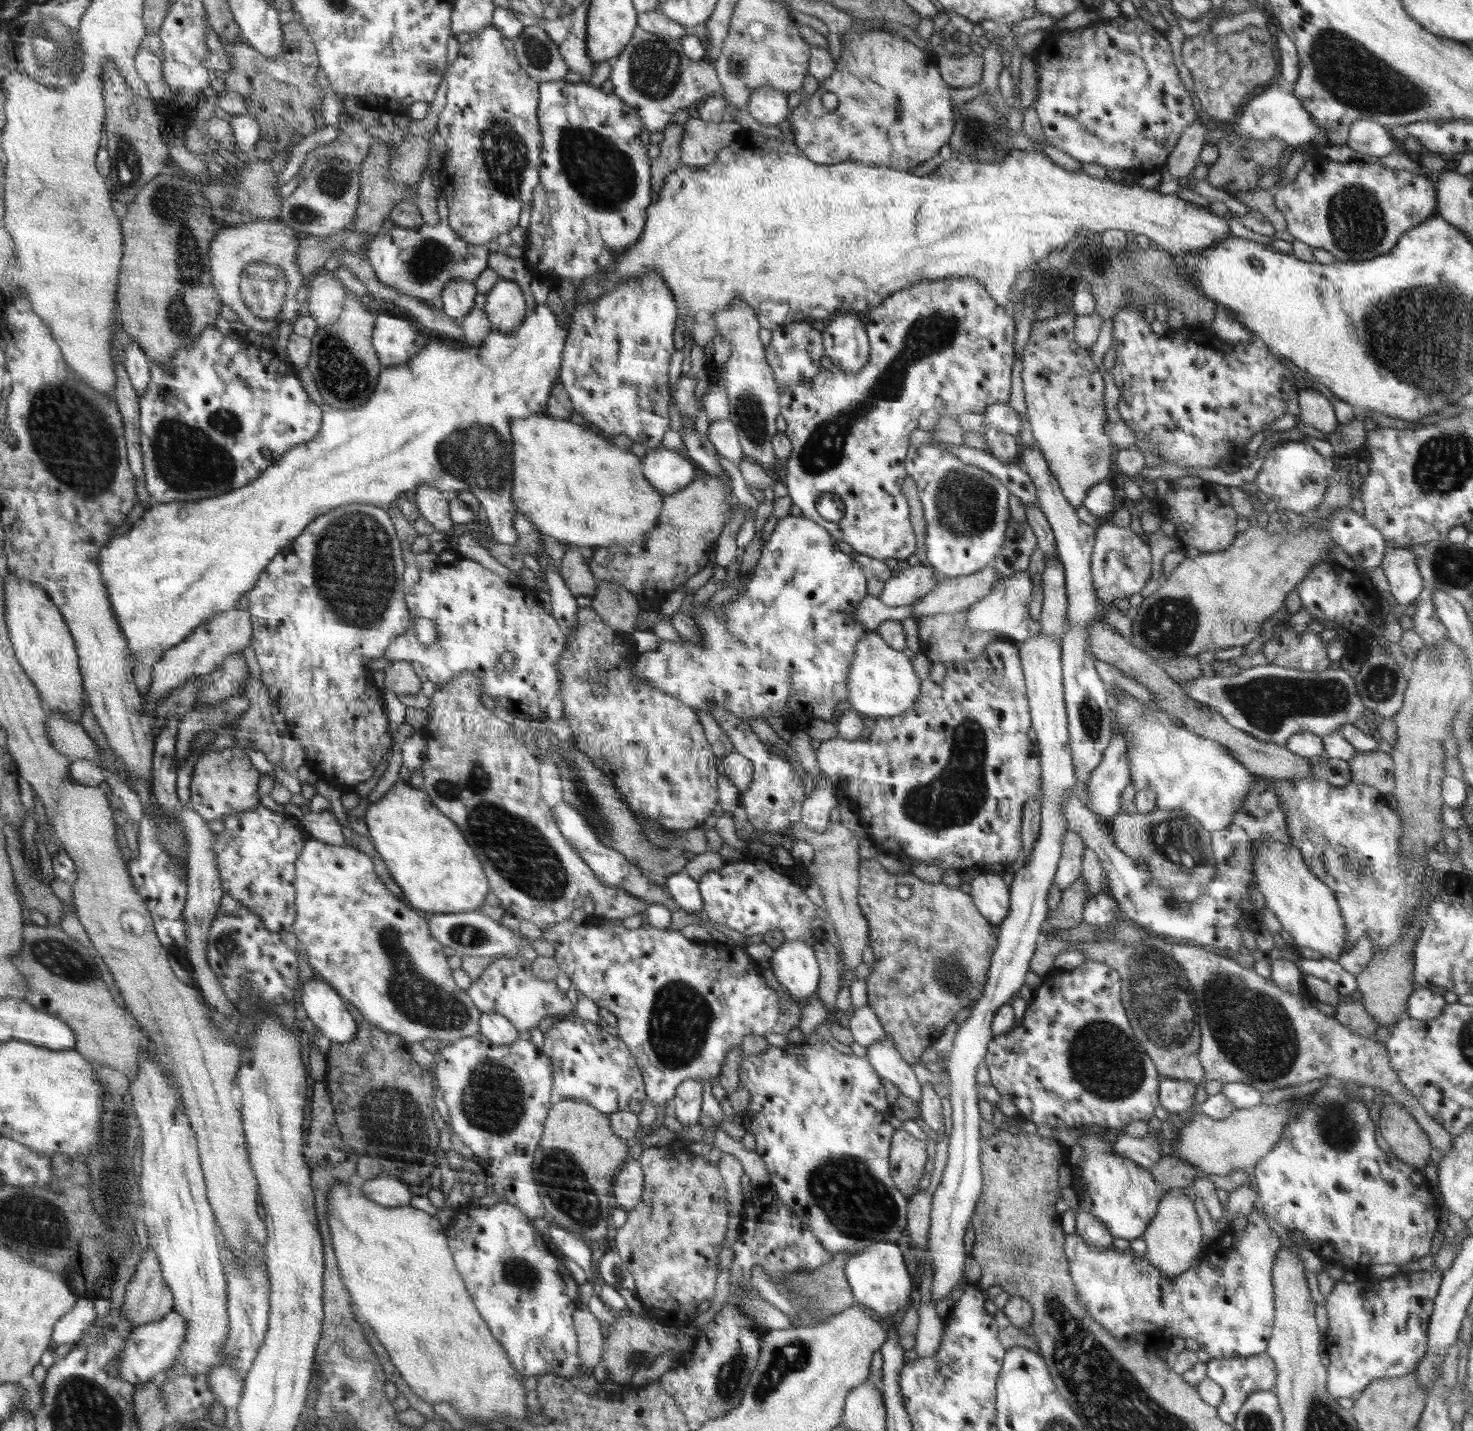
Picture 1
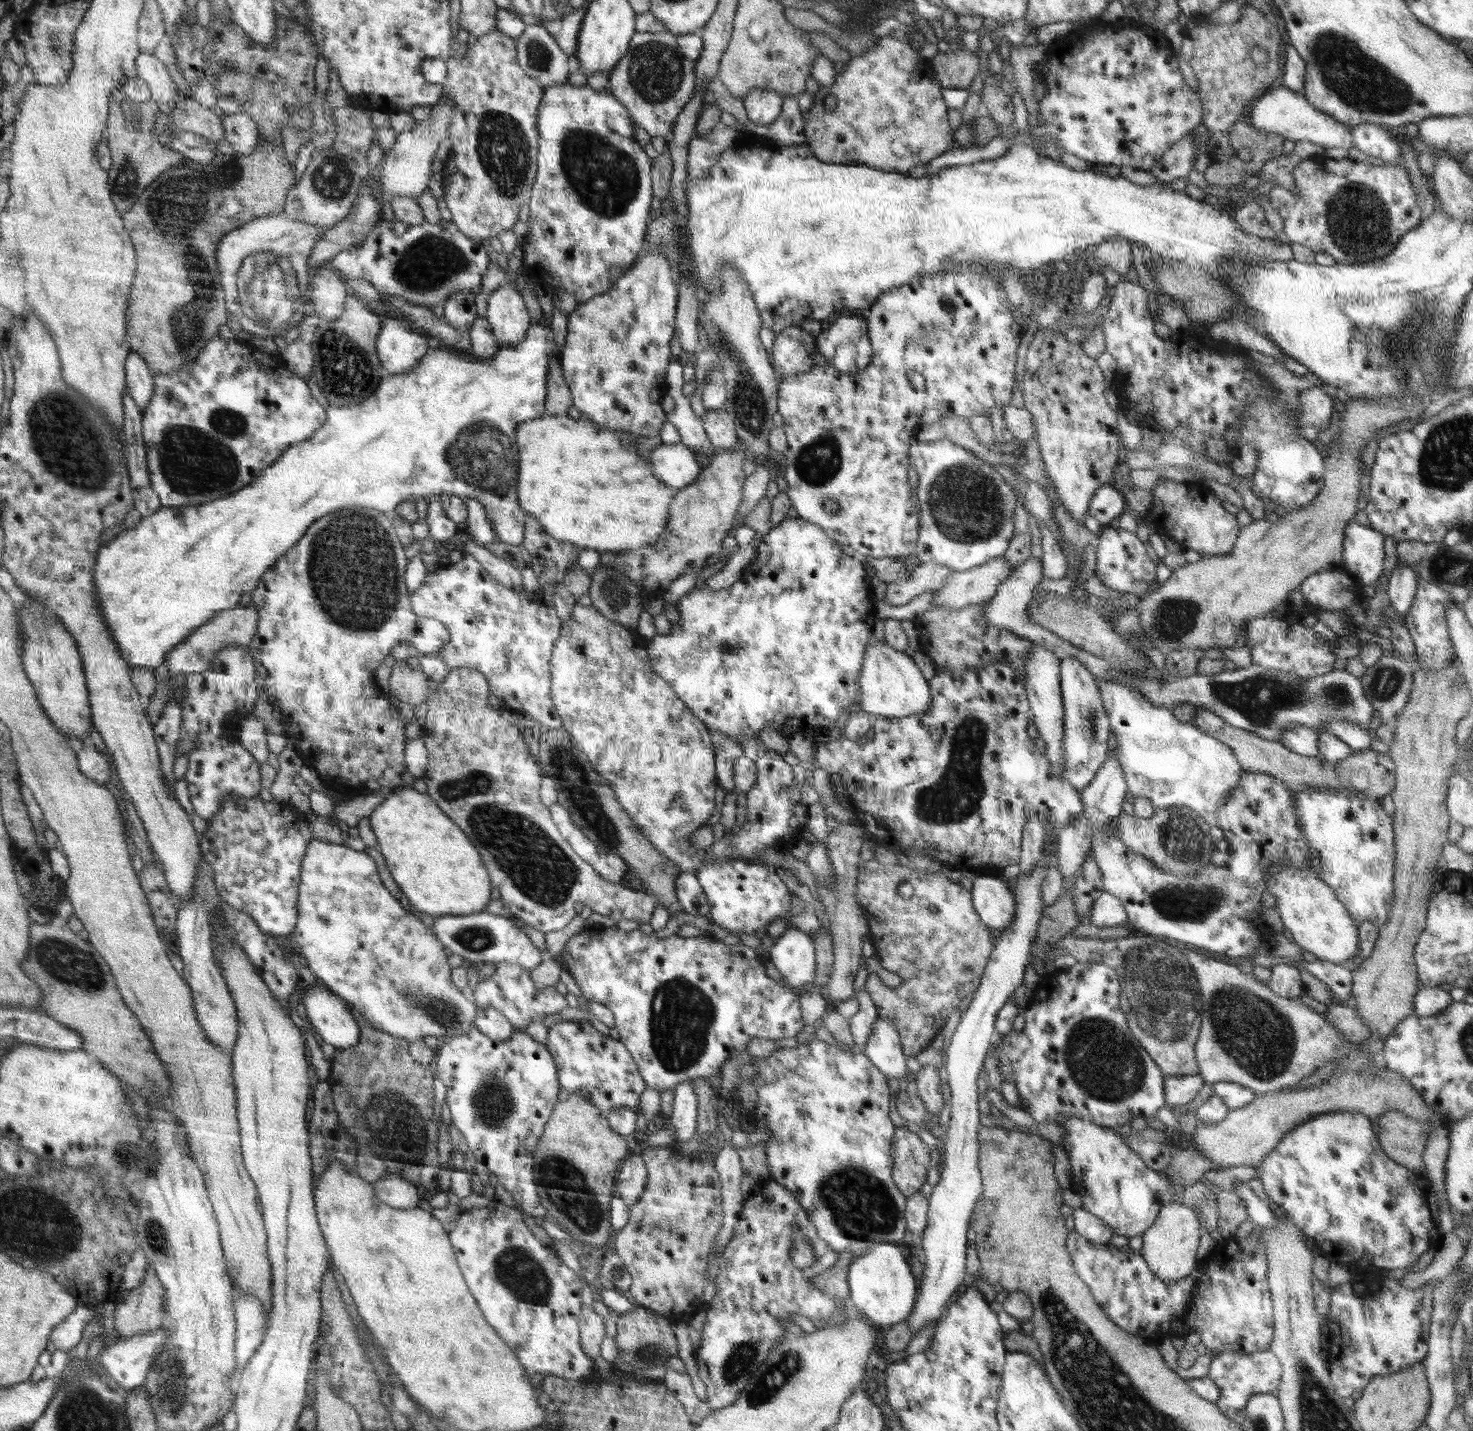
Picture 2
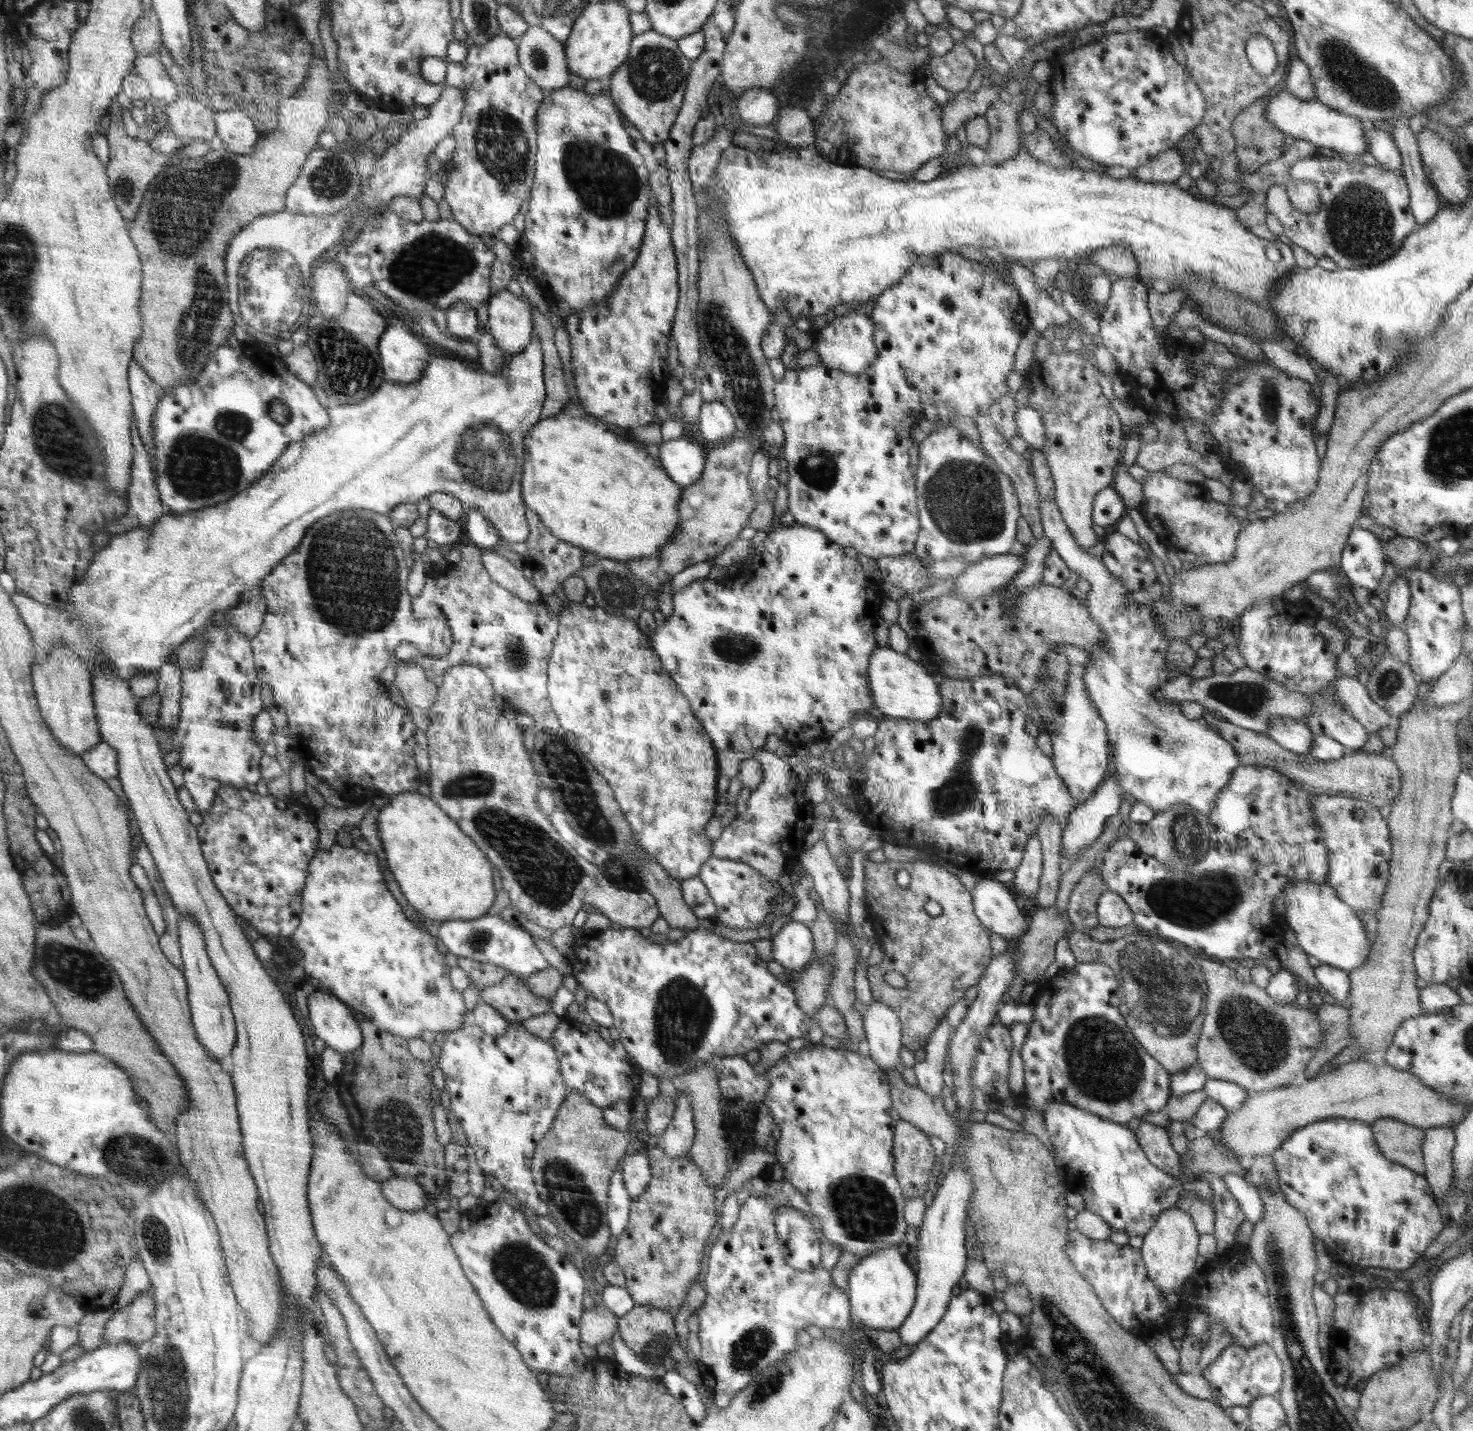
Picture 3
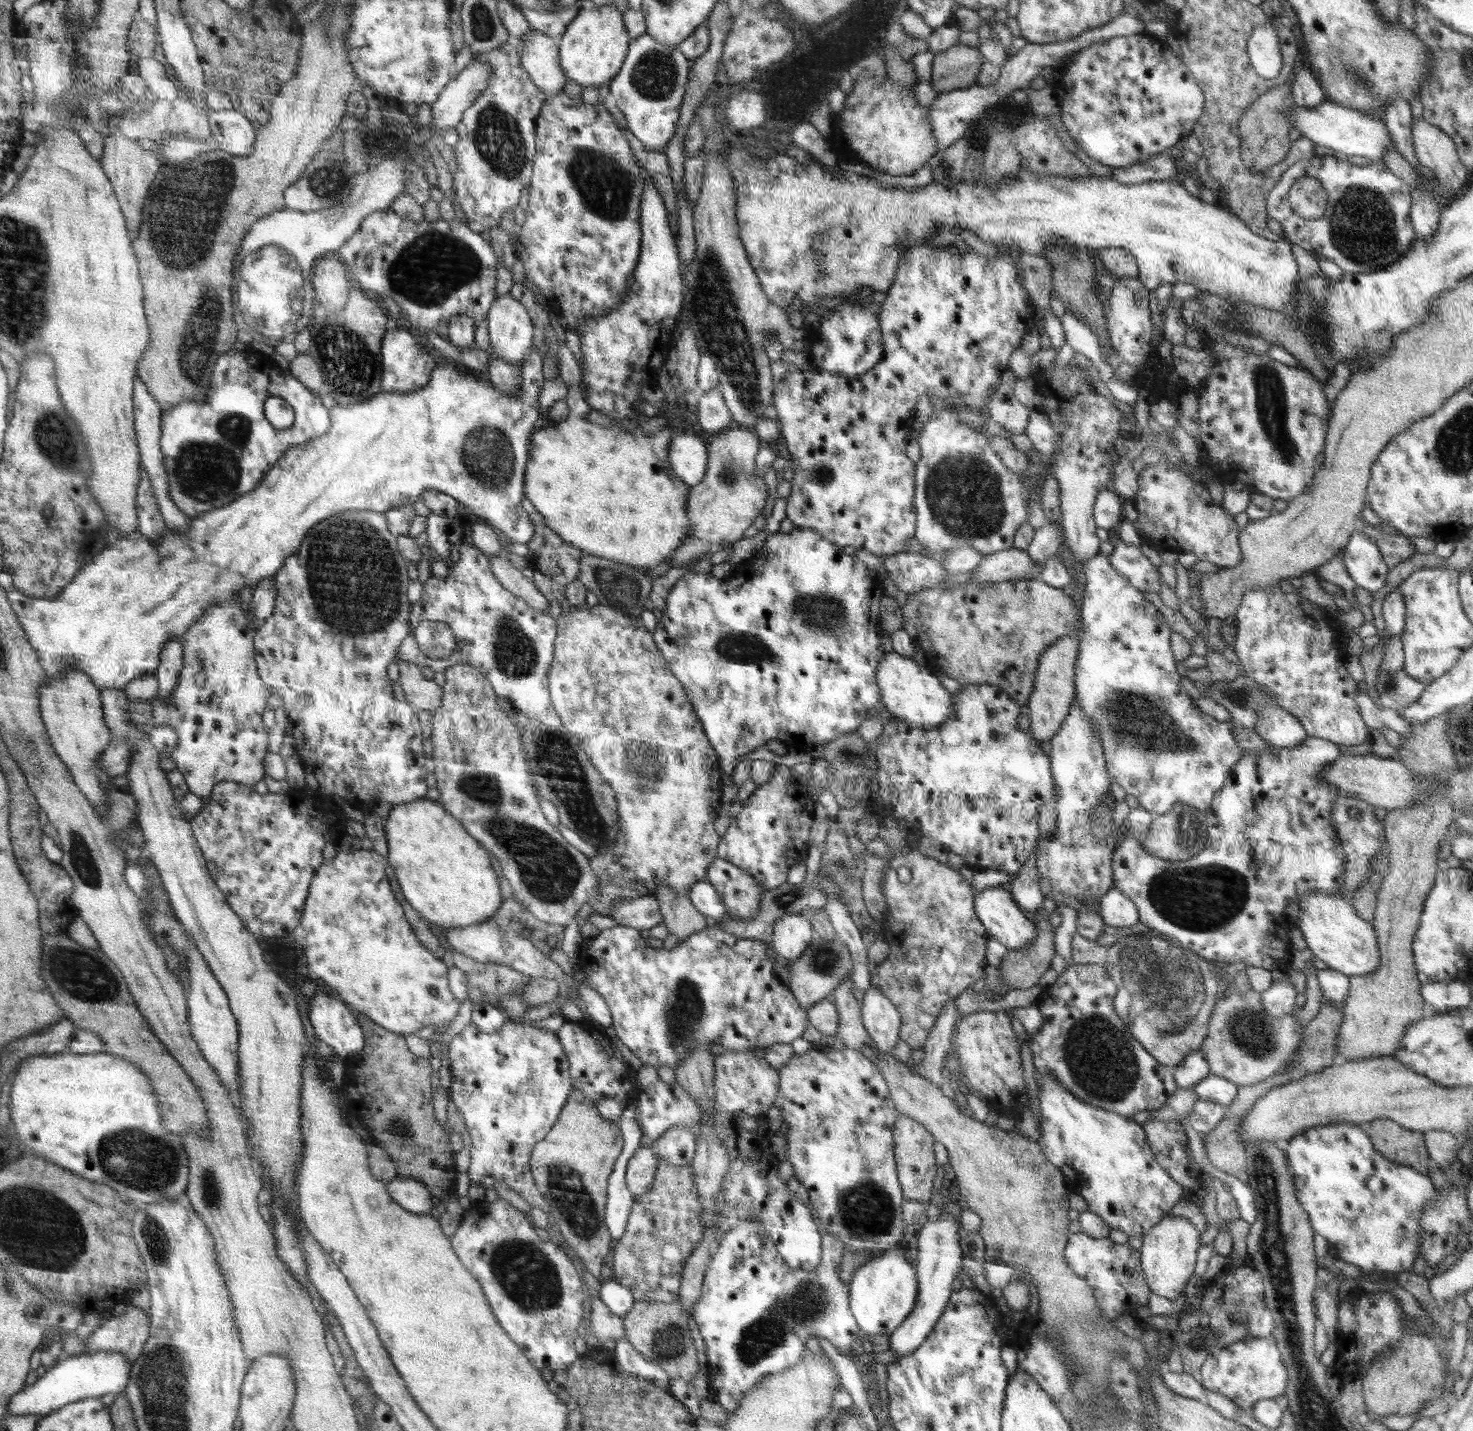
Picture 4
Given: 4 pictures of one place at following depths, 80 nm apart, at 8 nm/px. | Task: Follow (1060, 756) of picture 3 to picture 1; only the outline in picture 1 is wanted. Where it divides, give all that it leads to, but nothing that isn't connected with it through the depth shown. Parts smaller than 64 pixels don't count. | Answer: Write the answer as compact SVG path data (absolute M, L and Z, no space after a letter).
M1030 447L1029 449L1020 448L1018 462L1020 465L1025 466L1025 471L1032 479L1035 486L1037 502L1039 502L1040 510L1044 514L1047 522L1052 528L1060 563L1064 567L1064 590L1067 599L1067 629L1061 638L1061 660L1063 672L1063 687L1064 698L1067 710L1068 730L1069 730L1069 745L1072 753L1072 762L1074 763L1075 777L1078 782L1088 780L1092 770L1094 770L1101 761L1104 749L1108 746L1113 735L1114 724L1110 720L1111 707L1108 705L1110 693L1108 688L1103 683L1100 673L1094 666L1094 656L1088 650L1089 644L1087 636L1089 636L1089 626L1095 621L1097 615L1097 597L1093 590L1093 577L1091 573L1091 554L1095 542L1095 529L1088 524L1084 524L1077 515L1076 509L1066 500L1062 494L1060 485L1054 478L1052 471L1049 469L1048 463L1039 451L1039 448Z

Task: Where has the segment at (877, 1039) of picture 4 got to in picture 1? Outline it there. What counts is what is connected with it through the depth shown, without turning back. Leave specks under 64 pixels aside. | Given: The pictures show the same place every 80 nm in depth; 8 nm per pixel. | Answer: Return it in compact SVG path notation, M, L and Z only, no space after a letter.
M888 1037L867 1048L867 1058L872 1069L882 1078L889 1080L899 1088L900 1094L913 1102L921 1100L921 1084L918 1082L913 1067L908 1065L894 1047L894 1041Z

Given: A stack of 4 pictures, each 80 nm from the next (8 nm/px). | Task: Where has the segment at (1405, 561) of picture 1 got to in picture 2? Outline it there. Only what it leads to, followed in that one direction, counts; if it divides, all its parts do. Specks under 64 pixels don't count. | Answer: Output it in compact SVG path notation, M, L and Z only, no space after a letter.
M1399 557L1399 563L1394 566L1390 574L1388 591L1390 605L1400 616L1406 616L1416 595L1416 576L1418 576L1410 566L1404 566L1402 557Z

